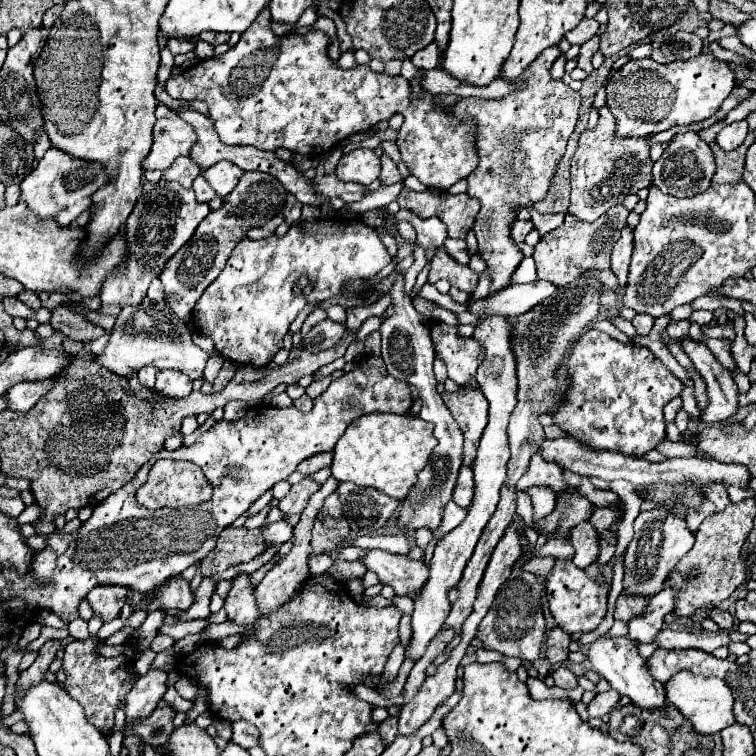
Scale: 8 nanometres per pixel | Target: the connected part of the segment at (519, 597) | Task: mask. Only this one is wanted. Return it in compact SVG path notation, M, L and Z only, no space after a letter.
M521 562L515 564L509 580L499 588L495 604L479 624L477 638L487 650L497 650L505 656L517 656L525 662L535 662L541 656L541 644L547 634L547 624L541 606L543 582L531 572L525 572Z

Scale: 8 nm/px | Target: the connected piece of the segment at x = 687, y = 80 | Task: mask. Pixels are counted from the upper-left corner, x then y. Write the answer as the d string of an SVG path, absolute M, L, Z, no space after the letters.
M701 54L685 62L675 60L671 64L659 64L651 60L651 72L655 72L655 76L663 80L663 84L671 84L671 92L675 92L675 100L671 100L671 112L667 112L663 120L655 120L655 124L639 124L643 132L651 132L651 134L669 130L673 126L689 126L689 124L711 118L735 86L735 76L731 68L725 62L719 62L711 54Z

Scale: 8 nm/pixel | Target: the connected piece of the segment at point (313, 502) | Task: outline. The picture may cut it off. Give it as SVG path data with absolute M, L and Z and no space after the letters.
M331 476L331 478L319 488L319 492L315 492L315 494L309 498L307 508L303 510L303 516L301 516L299 524L295 526L295 542L293 542L291 552L289 552L289 554L277 564L277 566L273 566L273 568L265 574L265 578L257 584L257 588L255 588L255 596L257 596L259 608L263 610L263 614L265 614L265 612L273 612L273 608L279 608L283 602L287 602L287 600L293 596L293 592L297 592L297 590L301 588L303 580L307 578L307 574L309 574L307 558L309 558L309 554L311 554L311 544L309 544L309 542L311 542L313 520L315 520L315 516L317 516L317 512L319 512L319 508L321 508L321 504L323 504L323 500L325 500L331 492L335 492L337 486L339 486L339 482Z

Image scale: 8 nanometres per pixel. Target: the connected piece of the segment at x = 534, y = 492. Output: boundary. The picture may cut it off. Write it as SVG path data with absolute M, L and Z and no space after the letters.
M535 486L529 490L531 500L533 500L533 520L539 520L543 516L547 516L553 508L555 508L555 492L551 492L545 486Z

